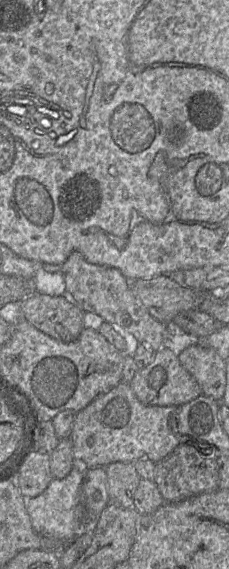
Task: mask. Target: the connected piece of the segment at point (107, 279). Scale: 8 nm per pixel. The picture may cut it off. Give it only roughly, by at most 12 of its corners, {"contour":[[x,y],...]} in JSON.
{"contour":[[74,251],[66,296],[154,352],[167,324],[149,314],[117,268]]}

